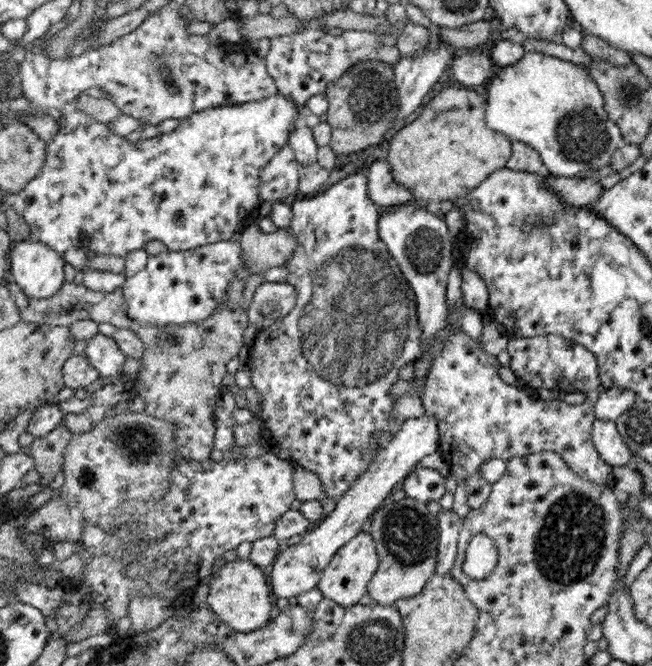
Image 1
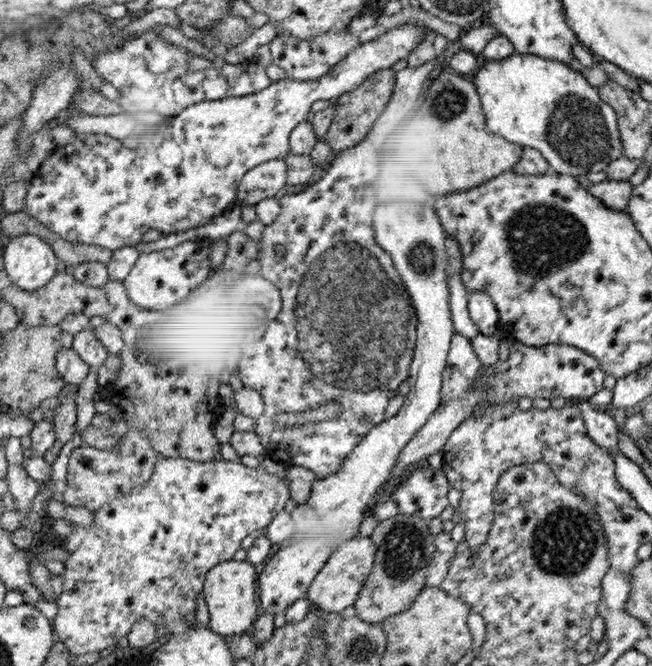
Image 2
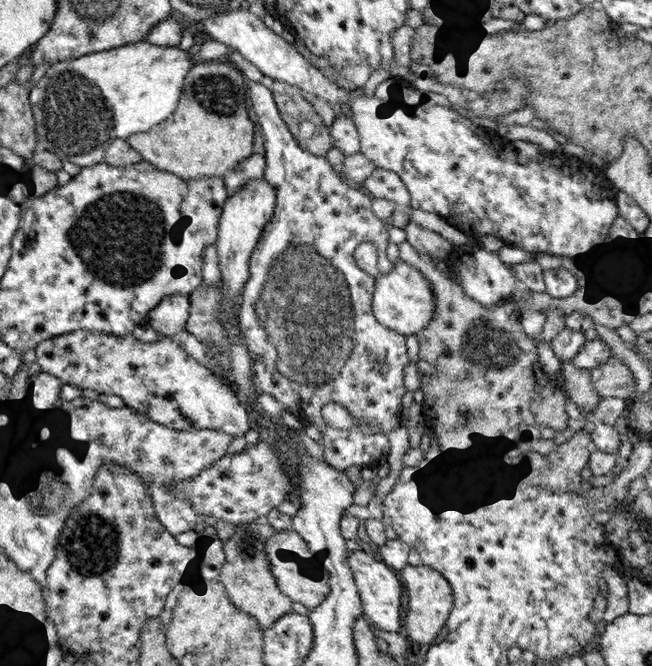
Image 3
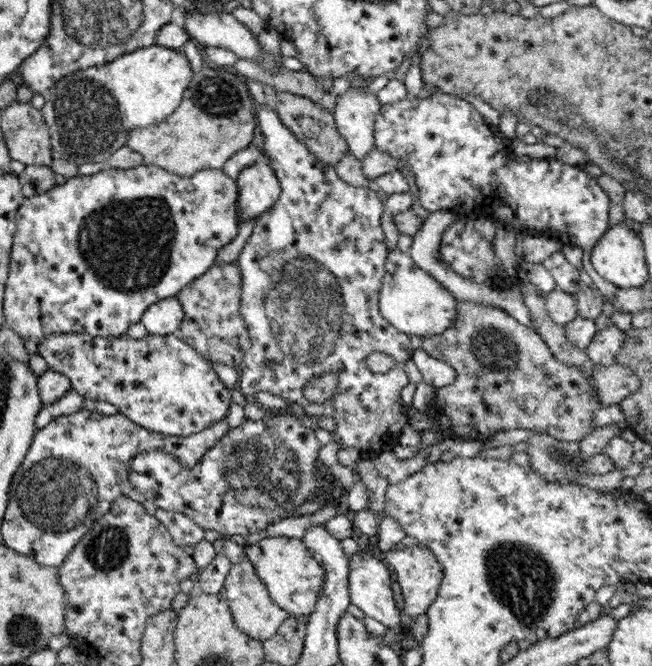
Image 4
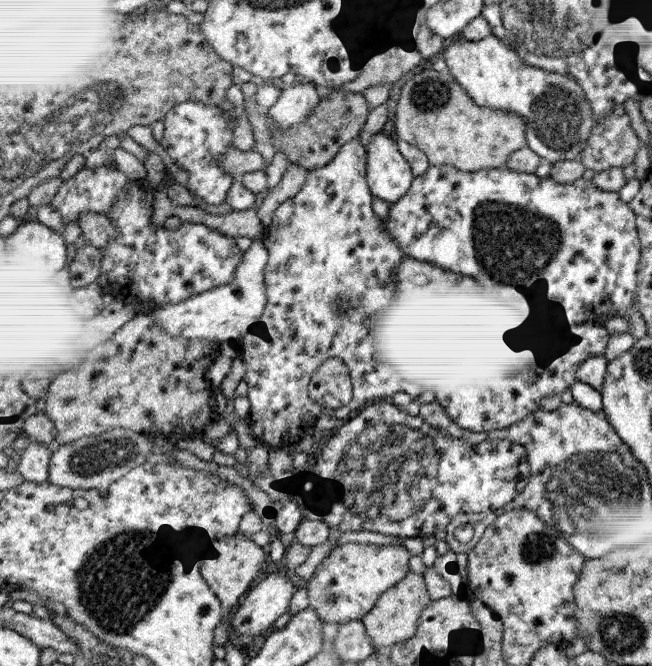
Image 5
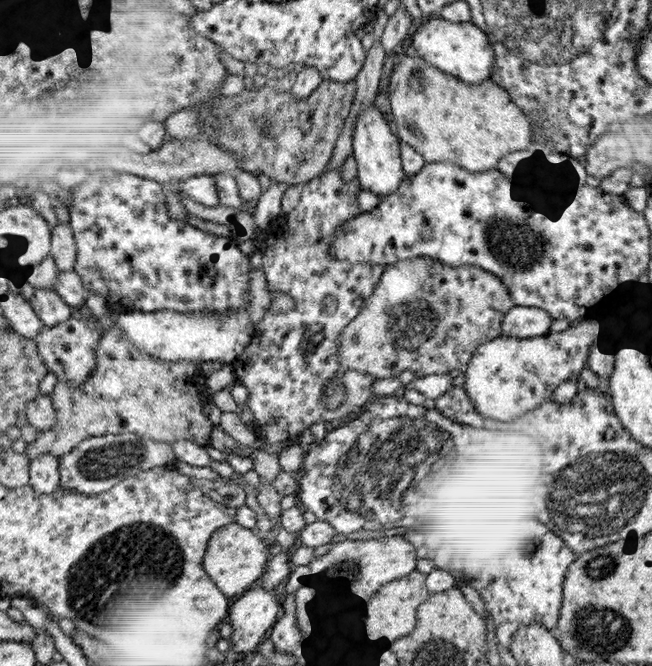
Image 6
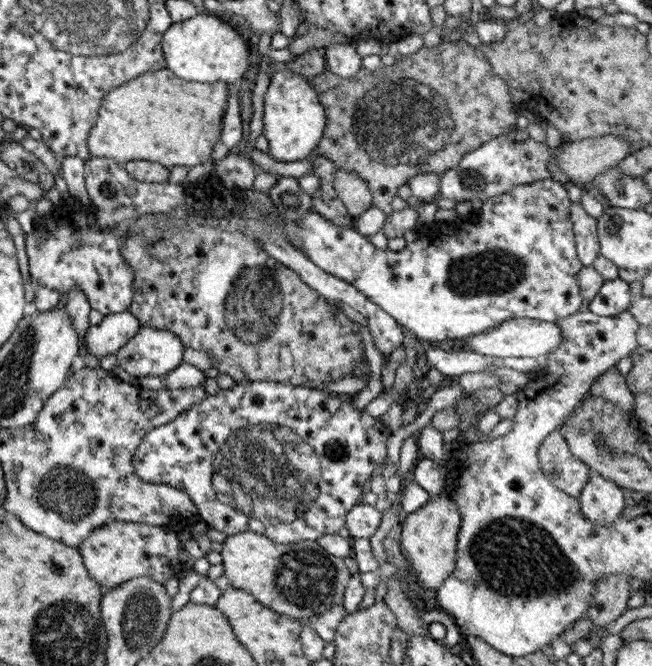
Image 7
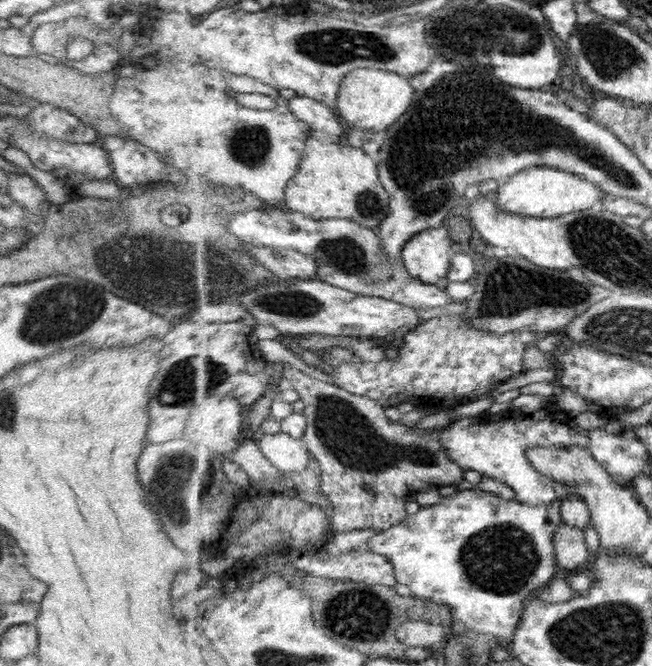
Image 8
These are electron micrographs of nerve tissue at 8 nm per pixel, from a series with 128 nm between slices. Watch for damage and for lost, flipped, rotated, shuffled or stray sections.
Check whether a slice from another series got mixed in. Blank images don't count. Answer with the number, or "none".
8

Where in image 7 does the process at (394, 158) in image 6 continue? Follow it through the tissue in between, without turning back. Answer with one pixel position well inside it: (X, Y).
(293, 117)

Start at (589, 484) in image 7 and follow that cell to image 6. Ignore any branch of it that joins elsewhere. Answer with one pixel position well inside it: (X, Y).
(44, 471)

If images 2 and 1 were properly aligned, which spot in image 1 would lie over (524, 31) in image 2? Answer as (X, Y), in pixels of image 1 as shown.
(526, 29)

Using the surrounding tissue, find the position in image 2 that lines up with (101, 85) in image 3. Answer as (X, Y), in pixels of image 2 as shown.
(543, 95)

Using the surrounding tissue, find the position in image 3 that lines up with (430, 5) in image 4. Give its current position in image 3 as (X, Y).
(419, 17)

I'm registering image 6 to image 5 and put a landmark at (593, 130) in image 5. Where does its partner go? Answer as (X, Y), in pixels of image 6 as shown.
(590, 134)

